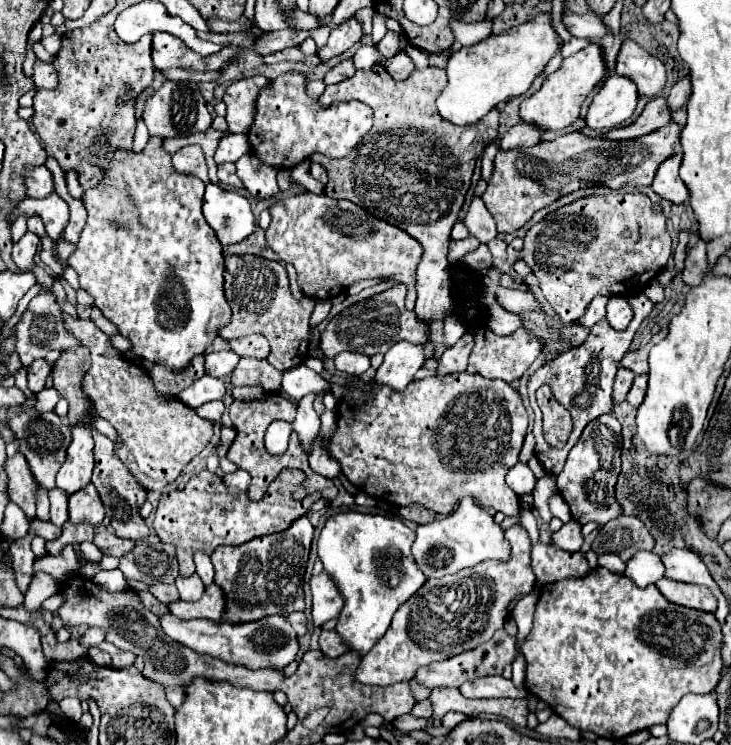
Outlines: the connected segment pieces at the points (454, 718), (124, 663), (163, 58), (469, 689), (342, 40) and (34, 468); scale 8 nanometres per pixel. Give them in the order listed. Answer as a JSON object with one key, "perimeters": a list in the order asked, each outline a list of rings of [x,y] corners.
{"perimeters":[[[[448,712],[442,719],[442,725],[448,729],[453,729],[458,723],[468,719],[470,717],[463,713]]],[[[103,641],[97,647],[110,654],[112,666],[115,668],[124,668],[134,664],[136,656],[131,652],[119,650],[117,647],[107,641]]],[[[155,32],[153,42],[151,42],[151,58],[157,70],[161,68],[185,68],[185,70],[195,70],[195,72],[219,70],[227,62],[231,62],[231,58],[237,52],[239,52],[237,48],[223,48],[221,52],[205,58],[201,54],[195,54],[191,48],[187,48],[183,40],[167,32]]],[[[485,676],[479,680],[471,680],[459,686],[459,692],[465,698],[525,698],[527,690],[517,688],[511,680],[503,676]]],[[[347,20],[341,26],[335,26],[331,30],[331,36],[327,40],[327,44],[319,50],[319,58],[321,62],[327,62],[335,56],[341,56],[343,52],[347,52],[353,44],[357,44],[361,40],[361,26],[357,20]]],[[[13,406],[7,412],[7,424],[17,436],[19,452],[27,458],[29,468],[35,474],[35,482],[45,490],[55,488],[55,474],[65,462],[65,450],[71,442],[71,428],[65,426],[55,412],[35,414],[31,410],[13,410]]]]}

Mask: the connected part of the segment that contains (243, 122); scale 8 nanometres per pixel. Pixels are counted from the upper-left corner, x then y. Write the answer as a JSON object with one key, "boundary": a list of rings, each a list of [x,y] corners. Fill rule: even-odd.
{"boundary":[[[253,76],[253,78],[243,78],[237,80],[235,84],[227,86],[223,102],[227,104],[228,129],[234,132],[235,127],[250,127],[255,115],[255,100],[263,88],[271,84],[263,76]]]}

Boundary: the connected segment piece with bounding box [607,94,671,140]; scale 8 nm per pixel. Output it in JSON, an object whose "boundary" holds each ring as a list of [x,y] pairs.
{"boundary":[[[659,94],[657,98],[651,98],[647,102],[647,106],[643,108],[641,116],[623,126],[623,128],[615,128],[607,134],[607,138],[611,140],[629,140],[629,138],[639,138],[647,132],[655,132],[661,126],[667,126],[671,122],[671,110],[667,106],[667,98],[663,94]]]}

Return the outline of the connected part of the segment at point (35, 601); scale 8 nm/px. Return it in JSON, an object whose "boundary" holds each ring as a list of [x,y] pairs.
{"boundary":[[[33,572],[31,574],[31,584],[25,592],[25,608],[35,612],[41,608],[43,600],[47,600],[49,596],[59,592],[59,584],[53,576],[45,574],[45,572]]]}

